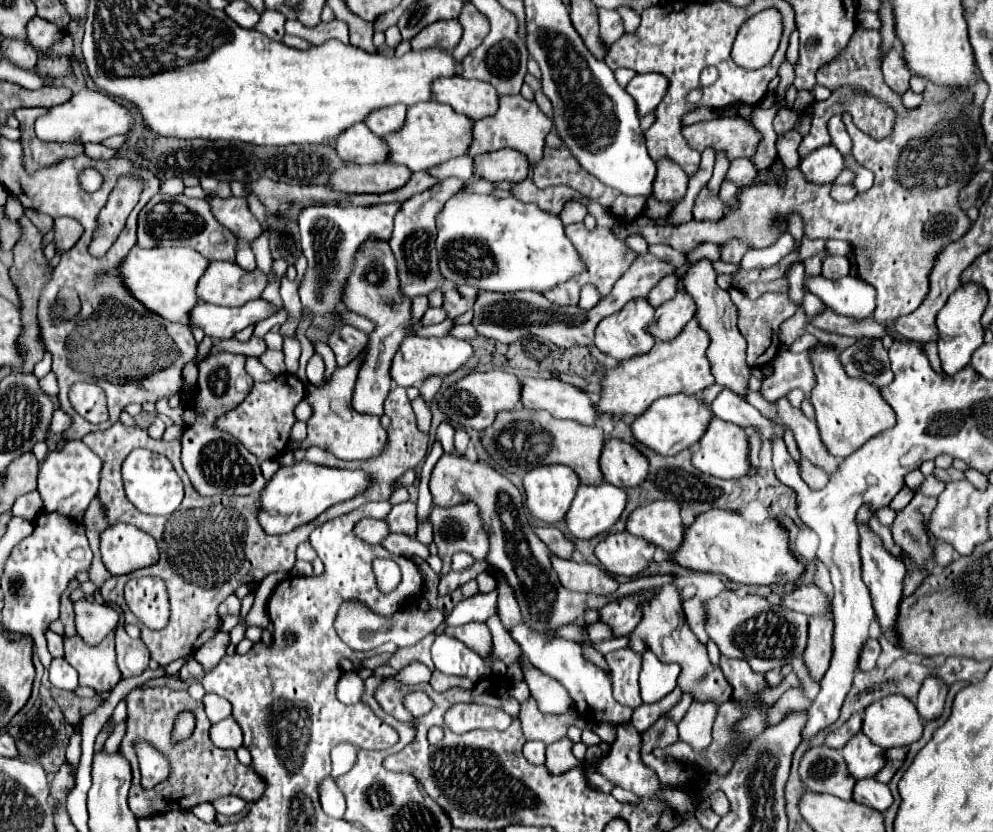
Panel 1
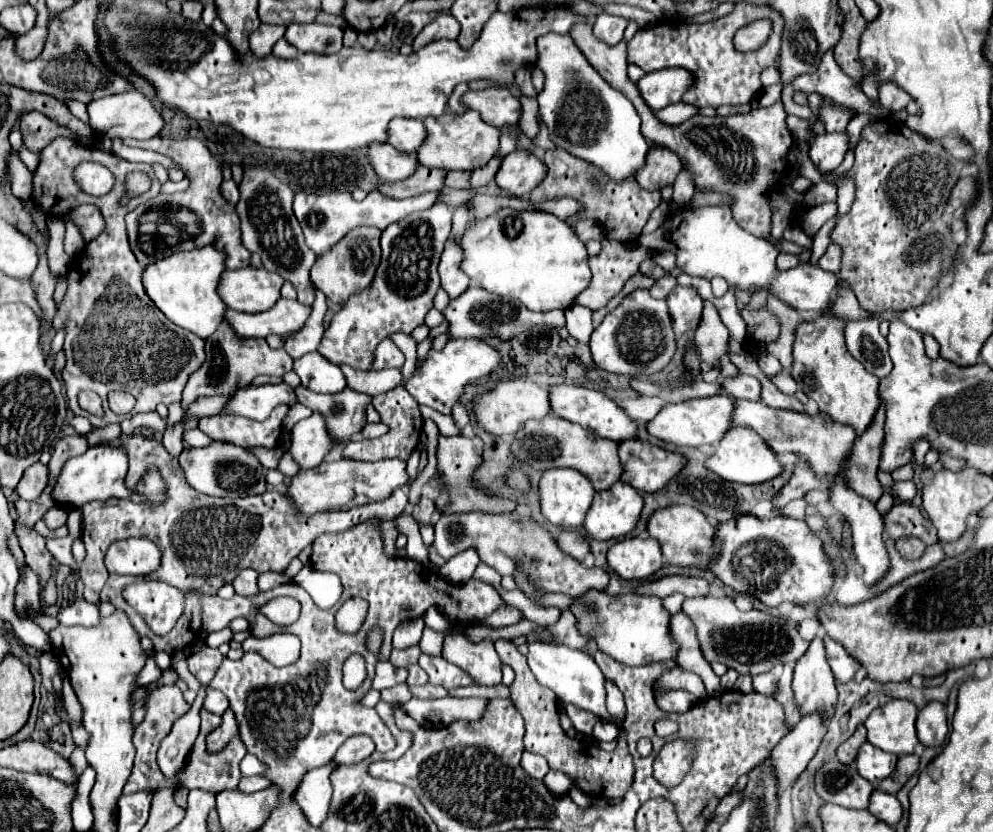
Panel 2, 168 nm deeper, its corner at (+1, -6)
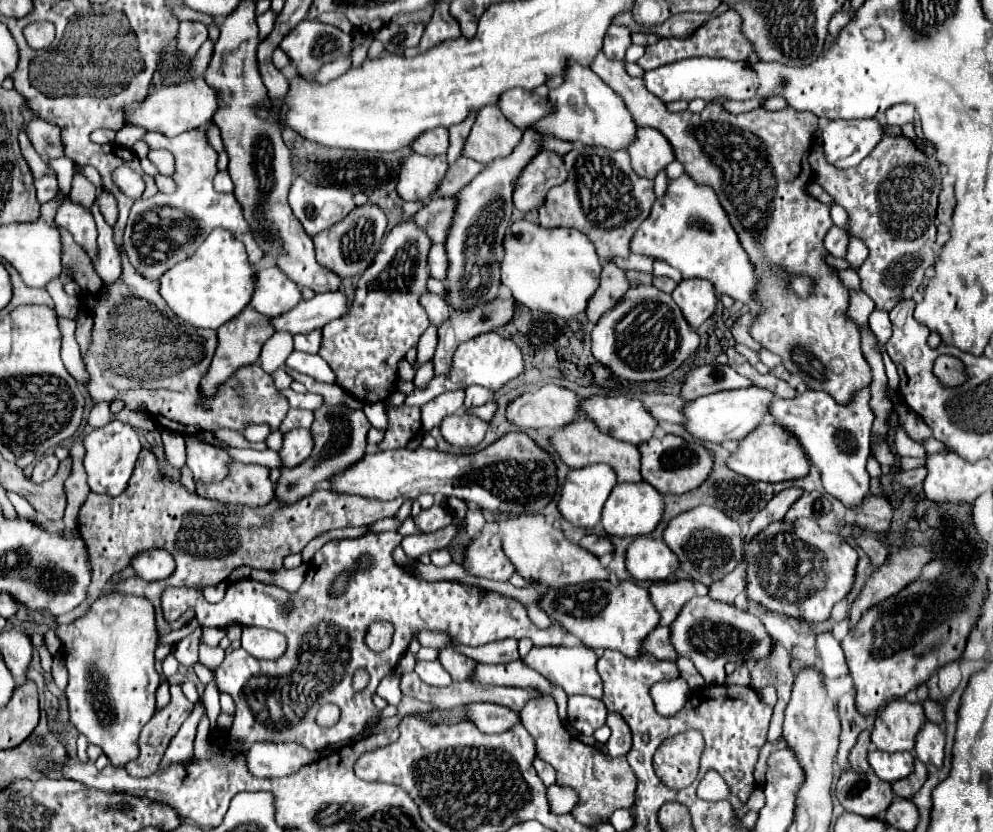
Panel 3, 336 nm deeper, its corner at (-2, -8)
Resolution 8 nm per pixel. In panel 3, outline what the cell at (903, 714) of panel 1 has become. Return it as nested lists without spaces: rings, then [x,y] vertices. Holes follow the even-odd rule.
[[[906,699],[890,701],[876,717],[872,729],[872,743],[876,749],[886,753],[914,751],[916,733],[924,725],[924,709],[920,703],[910,703]]]

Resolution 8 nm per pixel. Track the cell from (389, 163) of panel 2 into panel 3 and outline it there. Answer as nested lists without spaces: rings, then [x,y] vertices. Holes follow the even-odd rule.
[[[412,153],[398,171],[398,195],[404,201],[428,201],[446,169],[446,155],[424,157]]]

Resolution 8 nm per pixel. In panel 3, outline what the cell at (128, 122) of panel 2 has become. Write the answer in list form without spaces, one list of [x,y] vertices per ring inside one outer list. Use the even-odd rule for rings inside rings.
[[[194,79],[194,81],[172,85],[172,87],[160,87],[152,93],[148,93],[146,99],[126,105],[124,107],[124,125],[142,127],[146,131],[174,137],[182,131],[190,131],[190,129],[198,129],[198,127],[206,125],[212,119],[216,109],[218,109],[216,91],[212,87],[208,87],[208,83],[204,83],[204,79]]]

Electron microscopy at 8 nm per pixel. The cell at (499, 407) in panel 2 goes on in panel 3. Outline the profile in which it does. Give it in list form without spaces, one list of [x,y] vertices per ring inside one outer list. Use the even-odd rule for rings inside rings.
[[[544,385],[508,403],[506,421],[516,429],[558,429],[578,417],[580,399],[562,387]]]

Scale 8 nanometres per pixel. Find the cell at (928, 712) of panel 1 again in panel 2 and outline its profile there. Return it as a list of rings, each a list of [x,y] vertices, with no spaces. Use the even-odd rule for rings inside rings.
[[[937,701],[923,707],[917,715],[917,739],[923,747],[939,747],[947,737],[947,717],[945,707]]]

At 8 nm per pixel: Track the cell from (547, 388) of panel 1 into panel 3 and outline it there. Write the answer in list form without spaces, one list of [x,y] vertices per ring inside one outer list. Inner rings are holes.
[[[590,395],[590,399],[582,401],[582,407],[578,411],[580,417],[594,419],[600,431],[608,431],[608,435],[632,445],[648,441],[658,427],[656,419],[642,407],[640,401],[628,399],[624,395]]]

